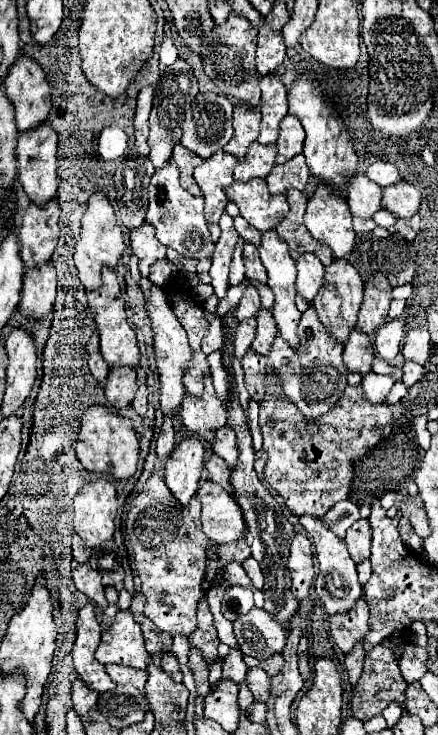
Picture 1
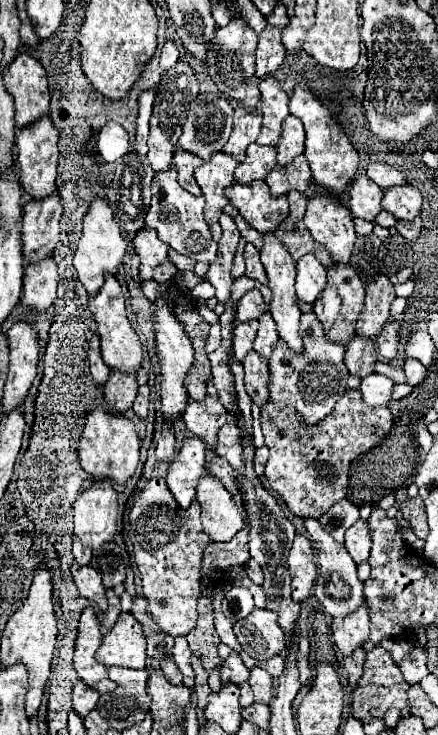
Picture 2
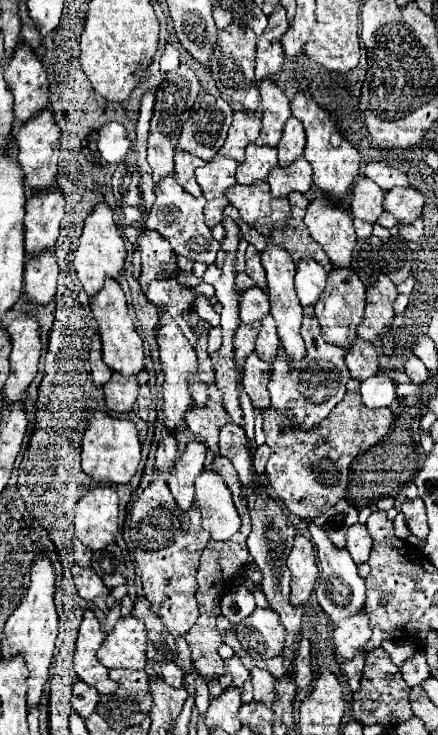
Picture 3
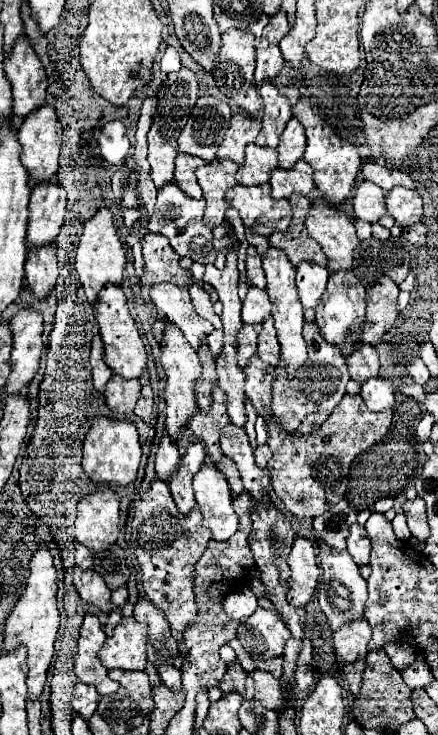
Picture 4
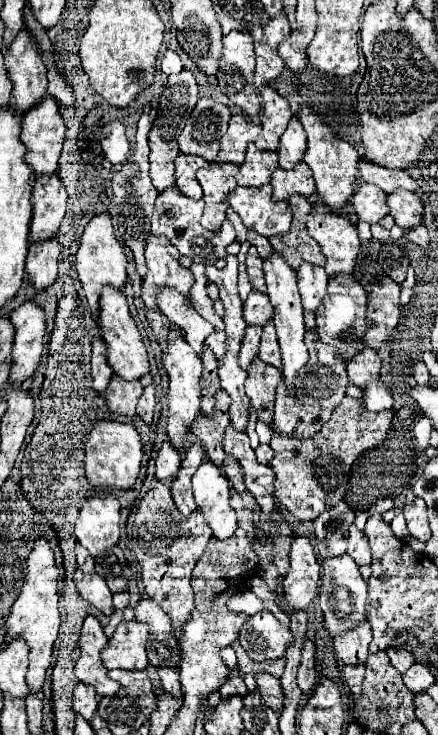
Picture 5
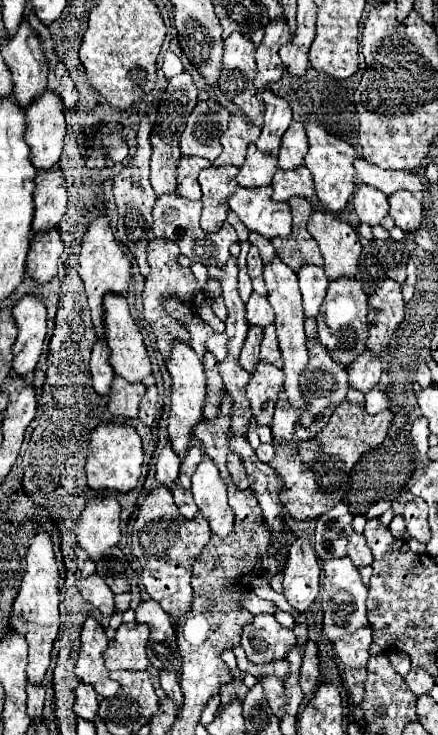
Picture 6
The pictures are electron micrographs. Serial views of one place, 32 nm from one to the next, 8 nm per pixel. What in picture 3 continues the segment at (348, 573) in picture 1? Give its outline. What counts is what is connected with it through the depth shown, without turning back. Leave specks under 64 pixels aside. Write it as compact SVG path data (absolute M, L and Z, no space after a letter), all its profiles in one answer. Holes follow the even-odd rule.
M314 520L308 522L308 530L310 530L310 540L316 544L316 552L318 552L318 580L316 580L316 598L320 602L320 606L324 608L324 612L330 616L332 622L340 622L352 614L356 614L364 602L366 602L366 588L364 588L364 580L358 576L358 568L352 560L352 556L348 554L346 548L338 548L334 546L334 542L328 538L328 534L314 524Z

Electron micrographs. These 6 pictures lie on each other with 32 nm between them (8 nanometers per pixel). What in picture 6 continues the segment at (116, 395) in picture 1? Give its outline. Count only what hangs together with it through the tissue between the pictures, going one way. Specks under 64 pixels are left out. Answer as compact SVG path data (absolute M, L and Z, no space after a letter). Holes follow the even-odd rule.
M116 376L112 380L112 390L108 394L108 410L114 416L124 416L124 418L136 418L138 416L138 404L140 398L144 396L146 388L136 382L126 382L120 380L120 376Z

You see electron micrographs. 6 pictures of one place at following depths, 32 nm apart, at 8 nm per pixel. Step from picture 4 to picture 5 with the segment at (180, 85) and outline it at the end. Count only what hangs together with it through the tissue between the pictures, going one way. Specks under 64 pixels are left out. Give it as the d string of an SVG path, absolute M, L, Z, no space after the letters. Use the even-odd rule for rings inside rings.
M182 70L180 74L170 74L168 82L162 88L162 96L160 96L160 106L156 112L156 120L152 122L152 130L148 134L148 142L150 142L150 178L156 186L158 192L162 192L162 188L170 188L172 184L176 184L174 180L174 160L178 156L178 142L174 136L178 136L192 112L192 108L196 106L198 100L198 84L196 78L190 70Z

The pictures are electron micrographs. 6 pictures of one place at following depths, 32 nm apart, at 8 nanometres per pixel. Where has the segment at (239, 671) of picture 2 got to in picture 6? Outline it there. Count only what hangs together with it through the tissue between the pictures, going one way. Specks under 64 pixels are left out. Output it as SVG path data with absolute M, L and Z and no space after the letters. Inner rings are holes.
M232 678L228 684L224 684L224 686L220 688L222 704L228 704L232 698L242 700L246 694L248 694L248 688L246 688L246 684L244 684L240 678Z

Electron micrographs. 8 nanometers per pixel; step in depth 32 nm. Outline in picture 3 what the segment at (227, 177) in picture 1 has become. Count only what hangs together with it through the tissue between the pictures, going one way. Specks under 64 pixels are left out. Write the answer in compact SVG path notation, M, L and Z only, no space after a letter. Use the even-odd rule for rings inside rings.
M216 154L202 168L196 168L196 180L204 192L204 198L208 200L208 204L204 208L204 218L206 218L208 228L220 224L220 220L222 220L224 208L228 206L224 192L226 192L226 188L236 184L236 178L234 178L236 166L238 166L236 160Z

